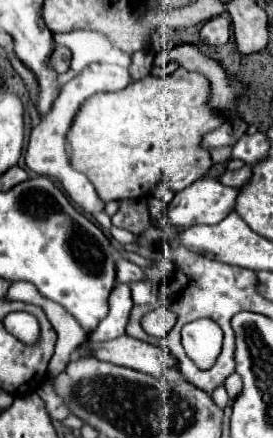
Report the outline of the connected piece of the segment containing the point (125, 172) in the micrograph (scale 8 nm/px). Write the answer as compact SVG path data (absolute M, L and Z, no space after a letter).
M177 69L167 77L147 75L121 91L95 93L79 107L65 135L65 143L69 145L69 163L73 169L89 177L103 201L143 197L155 189L163 173L167 173L167 181L173 191L181 191L203 177L211 167L211 153L199 143L205 133L223 125L223 119L213 113L207 99L209 81L199 73L185 73L185 69Z

